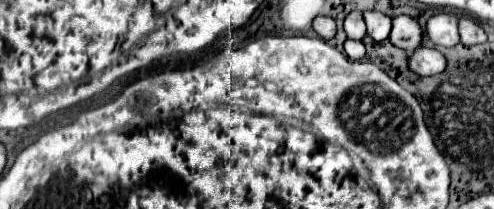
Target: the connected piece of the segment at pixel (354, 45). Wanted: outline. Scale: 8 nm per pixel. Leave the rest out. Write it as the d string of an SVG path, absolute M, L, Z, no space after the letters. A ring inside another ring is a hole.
M348 38L348 40L344 42L344 52L346 52L346 56L352 58L352 60L360 60L360 58L366 54L364 44L362 44L360 40L352 40L352 38Z

